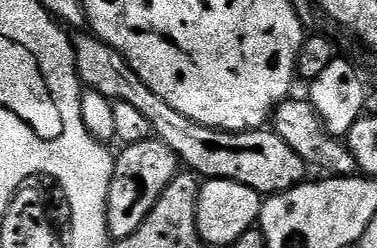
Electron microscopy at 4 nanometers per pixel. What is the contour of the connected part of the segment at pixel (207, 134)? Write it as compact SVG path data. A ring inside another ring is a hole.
M91 33L78 35L80 34L73 38L72 47L76 51L76 76L80 78L81 84L87 90L102 93L102 97L138 109L138 113L142 113L142 117L146 117L146 121L150 121L153 136L161 139L189 172L203 177L205 180L238 181L242 185L254 189L261 197L276 195L280 191L289 191L290 188L305 182L306 164L304 159L298 157L298 153L294 153L294 149L290 149L290 145L286 145L286 141L282 141L282 137L278 137L275 131L271 129L223 131L190 121L190 117L182 117L182 113L178 113L178 109L166 105L166 101L162 101L162 97L158 97L158 93L154 93L150 89L150 85L146 85L146 81L142 81L142 77L138 77L138 73L134 73L134 69L130 69L130 65L122 57L122 53L118 53L113 47L106 45Z

